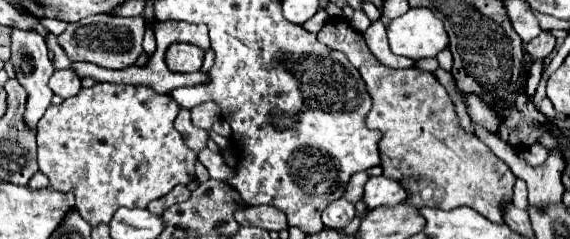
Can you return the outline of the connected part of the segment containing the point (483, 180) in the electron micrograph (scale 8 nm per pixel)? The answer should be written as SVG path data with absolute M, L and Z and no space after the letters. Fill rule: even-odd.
M333 18L329 24L325 24L321 28L321 32L317 34L317 38L325 46L343 52L351 60L351 64L361 72L361 76L367 84L367 90L373 96L373 108L371 108L371 114L367 116L367 126L383 132L383 138L379 142L383 174L387 178L395 178L397 182L401 182L401 186L407 190L405 202L409 206L415 206L415 208L435 206L441 210L453 210L457 206L471 206L479 214L487 216L487 220L503 222L501 206L503 206L503 202L511 200L511 186L515 184L517 178L511 174L507 164L503 160L499 160L477 136L465 134L461 130L459 118L453 110L453 102L447 96L447 90L443 86L439 92L439 80L435 78L435 74L419 70L415 66L405 68L405 70L391 70L391 68L383 66L381 62L375 60L375 56L371 54L371 50L367 48L367 44L363 40L363 36L359 32L355 32L351 28L351 24L343 18ZM425 188L433 190L429 200L421 200L421 196L419 196L419 192Z

